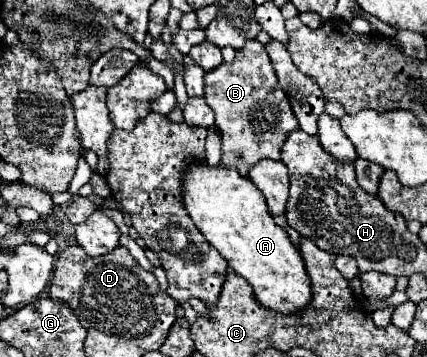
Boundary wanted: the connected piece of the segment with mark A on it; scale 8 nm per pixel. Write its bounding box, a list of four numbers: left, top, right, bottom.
[183,165,313,313]

